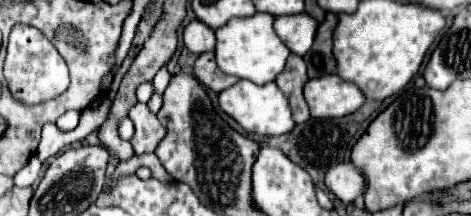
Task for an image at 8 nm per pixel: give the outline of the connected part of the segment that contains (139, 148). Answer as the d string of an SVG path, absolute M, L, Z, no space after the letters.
M136 103L128 117L132 119L136 133L132 137L132 147L134 151L140 153L152 153L158 145L158 141L162 141L162 137L166 135L166 129L160 125L158 117L146 107L146 103Z

